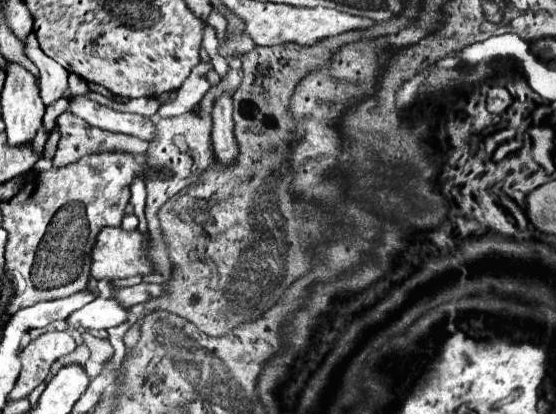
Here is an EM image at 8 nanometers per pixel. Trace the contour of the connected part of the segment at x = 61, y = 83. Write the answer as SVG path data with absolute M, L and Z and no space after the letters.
M34 33L28 35L26 43L26 55L34 61L34 65L40 69L40 93L42 101L48 107L50 103L58 101L68 91L68 71L64 71L54 59L50 59L38 45L38 39Z

